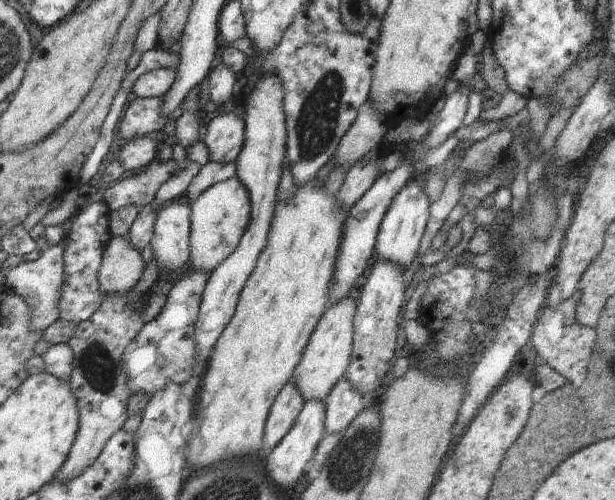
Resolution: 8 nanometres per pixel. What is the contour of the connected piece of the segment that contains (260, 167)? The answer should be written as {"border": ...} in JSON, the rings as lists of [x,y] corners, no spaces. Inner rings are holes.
{"border":[[[267,72],[259,77],[257,83],[255,82],[255,88],[250,91],[249,98],[247,99],[247,108],[245,109],[243,117],[245,128],[244,144],[235,162],[236,177],[249,192],[251,200],[250,222],[243,237],[240,239],[239,245],[234,249],[234,252],[231,255],[228,255],[227,259],[225,259],[224,262],[221,262],[221,265],[217,266],[216,269],[210,273],[208,280],[206,281],[200,305],[200,312],[198,313],[198,320],[196,321],[196,327],[194,328],[194,340],[196,341],[196,348],[198,349],[198,363],[194,368],[194,377],[202,377],[209,359],[209,349],[214,347],[221,332],[227,327],[229,321],[231,321],[240,298],[241,290],[243,289],[245,282],[249,279],[249,276],[253,273],[255,263],[257,263],[261,251],[265,249],[268,242],[274,209],[278,204],[277,187],[279,187],[279,181],[281,181],[281,169],[283,169],[286,152],[286,121],[283,109],[284,95],[285,90],[281,79],[275,74]]]}

